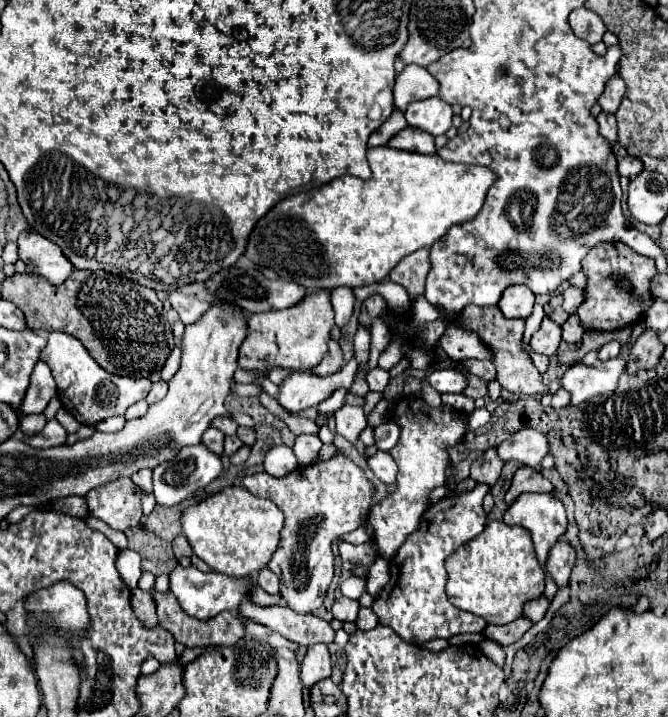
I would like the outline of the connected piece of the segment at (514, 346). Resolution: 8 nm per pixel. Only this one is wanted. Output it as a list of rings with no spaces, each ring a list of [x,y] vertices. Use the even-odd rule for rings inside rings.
[[[465,306],[465,310],[461,310],[455,316],[447,316],[445,310],[437,308],[441,320],[445,320],[445,324],[453,324],[465,332],[475,332],[481,342],[491,350],[491,362],[495,364],[497,370],[497,382],[509,390],[509,392],[523,392],[523,394],[545,394],[545,386],[541,384],[541,372],[533,366],[531,356],[523,350],[523,332],[525,332],[525,320],[509,320],[501,314],[501,310],[497,306],[489,306],[489,308],[479,308],[479,306]]]

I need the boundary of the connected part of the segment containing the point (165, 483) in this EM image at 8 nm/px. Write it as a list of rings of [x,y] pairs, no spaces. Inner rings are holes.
[[[203,444],[185,446],[175,458],[171,458],[171,462],[163,462],[153,470],[153,484],[155,484],[153,494],[161,506],[175,506],[181,500],[189,498],[197,488],[203,488],[211,480],[221,476],[221,472],[223,472],[223,464],[219,454],[213,454]]]

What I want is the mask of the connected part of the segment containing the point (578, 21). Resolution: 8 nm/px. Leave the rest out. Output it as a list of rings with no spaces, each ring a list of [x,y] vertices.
[[[587,8],[573,10],[573,14],[569,16],[569,24],[571,24],[573,34],[577,38],[589,42],[591,46],[597,44],[597,42],[601,42],[603,34],[607,30],[605,24],[603,24],[603,20],[597,14],[593,14],[591,10],[587,10]]]

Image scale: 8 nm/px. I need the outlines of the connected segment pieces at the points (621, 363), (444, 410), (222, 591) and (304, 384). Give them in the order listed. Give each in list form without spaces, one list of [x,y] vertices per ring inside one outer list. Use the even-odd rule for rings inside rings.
[[[639,322],[639,326],[633,326],[631,338],[627,344],[623,344],[621,354],[617,358],[611,358],[607,362],[595,362],[593,366],[579,362],[565,370],[565,374],[561,378],[561,386],[571,392],[573,406],[577,406],[593,396],[611,394],[617,390],[617,380],[627,366],[627,354],[631,352],[635,340],[643,334],[643,330],[645,330],[643,322]]]
[[[401,398],[395,404],[395,408],[393,408],[393,420],[401,428],[401,434],[399,434],[397,444],[389,450],[389,454],[393,456],[393,460],[397,462],[397,468],[399,468],[397,480],[395,480],[395,490],[385,500],[381,500],[379,504],[375,504],[369,510],[369,518],[367,518],[367,522],[373,526],[373,540],[375,540],[377,552],[385,560],[393,558],[395,556],[395,550],[399,550],[399,546],[407,540],[407,536],[411,534],[411,530],[415,530],[415,526],[419,526],[419,518],[421,518],[423,510],[427,510],[427,506],[429,506],[427,504],[429,502],[429,494],[437,486],[443,486],[445,484],[445,480],[447,480],[447,468],[449,468],[447,448],[453,446],[453,444],[459,444],[465,438],[467,422],[469,422],[467,420],[467,414],[457,412],[451,406],[433,408],[433,406],[425,404],[419,398]]]
[[[179,562],[175,564],[175,568],[171,570],[171,592],[177,596],[181,608],[203,620],[203,618],[211,618],[219,612],[225,610],[237,610],[243,602],[249,600],[251,594],[251,586],[253,586],[253,578],[251,576],[243,576],[243,578],[231,578],[231,576],[223,576],[219,572],[201,572],[195,566],[181,566]]]
[[[353,356],[349,364],[345,364],[339,372],[331,376],[315,376],[311,372],[293,372],[289,378],[279,384],[279,394],[277,402],[289,410],[289,412],[299,412],[309,406],[317,406],[325,398],[331,396],[333,390],[345,386],[349,388],[353,384],[353,376],[359,368],[359,360]]]

